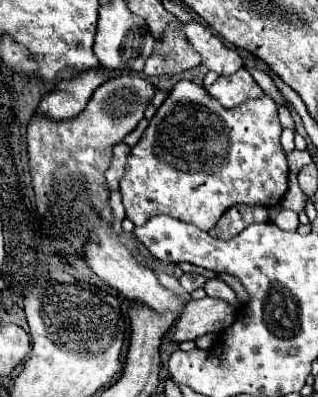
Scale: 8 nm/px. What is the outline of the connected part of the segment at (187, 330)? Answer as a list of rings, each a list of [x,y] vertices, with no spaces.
[[[203,298],[189,300],[179,316],[179,324],[173,324],[173,340],[197,340],[203,334],[219,334],[235,322],[235,308],[225,300]]]

